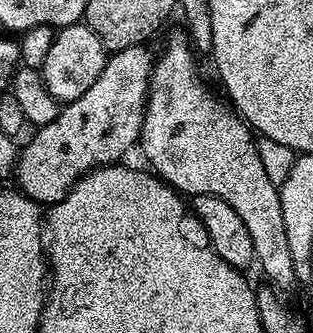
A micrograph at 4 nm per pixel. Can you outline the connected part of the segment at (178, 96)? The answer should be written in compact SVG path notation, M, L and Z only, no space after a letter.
M177 31L172 38L164 45L164 50L158 53L158 56L152 63L152 74L150 75L150 83L148 84L148 105L144 109L144 118L142 119L142 131L138 142L139 152L144 152L144 157L149 161L151 172L159 177L161 181L165 181L172 186L177 193L181 195L214 195L218 199L226 199L226 203L230 203L230 207L234 207L234 211L238 211L238 215L242 218L242 223L246 223L246 231L250 231L250 239L254 243L254 261L264 272L268 279L267 284L277 291L285 291L291 287L292 283L297 282L296 266L290 255L290 243L286 243L286 226L282 219L282 203L280 202L280 191L277 185L272 182L270 175L266 175L266 167L262 167L262 155L258 151L256 141L254 140L253 130L247 121L232 108L231 104L219 101L214 94L208 90L206 82L200 78L200 73L196 70L197 54L194 52L187 36L183 32Z

